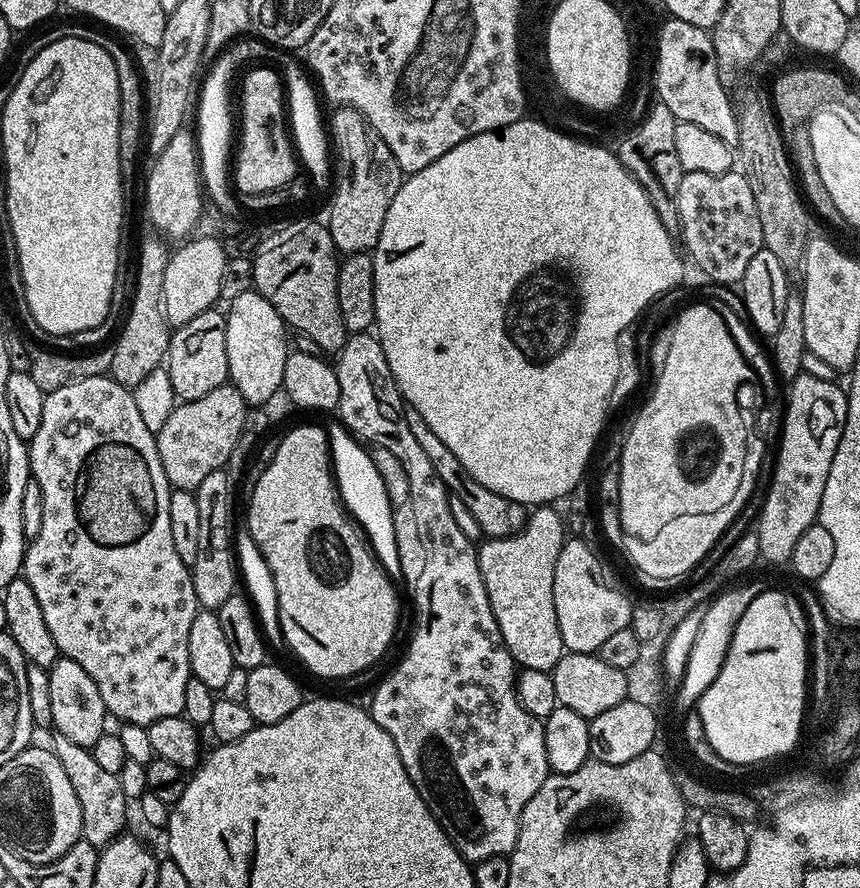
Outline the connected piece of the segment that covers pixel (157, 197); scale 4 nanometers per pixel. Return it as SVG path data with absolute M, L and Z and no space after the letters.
M181 130L155 154L156 161L144 184L144 208L148 211L148 220L161 232L157 232L161 237L175 242L187 241L197 231L196 223L206 205L206 192L200 175L200 149L195 135L191 131Z

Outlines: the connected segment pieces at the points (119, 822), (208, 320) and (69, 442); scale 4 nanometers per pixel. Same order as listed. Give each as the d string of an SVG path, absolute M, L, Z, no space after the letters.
M55 733L53 737L52 751L68 775L70 786L74 788L82 809L81 837L99 850L125 831L128 797L122 790L119 776L107 773L102 766L99 766L91 749L78 746L76 742L72 742L70 738L60 733Z
M209 310L179 325L168 341L166 367L170 374L170 386L174 386L177 401L206 398L210 390L229 383L228 359L226 358L226 322L223 311Z
M106 375L86 378L47 393L42 406L42 426L38 426L38 434L34 434L28 444L28 466L31 479L42 486L42 530L38 530L36 537L25 547L22 579L30 582L30 590L34 590L38 606L42 606L42 618L46 618L46 627L61 657L78 662L78 666L94 678L94 686L98 686L98 694L102 694L105 713L109 717L117 716L117 721L147 726L158 722L158 718L181 715L186 702L186 682L192 679L188 643L198 605L191 567L178 558L174 538L170 535L170 494L174 489L168 483L166 470L162 470L162 458L158 458L156 433L146 427L146 422L142 422L142 414L138 414L132 392L112 379L111 375Z

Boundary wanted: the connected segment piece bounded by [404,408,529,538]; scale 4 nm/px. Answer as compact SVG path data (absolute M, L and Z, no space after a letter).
M408 408L404 417L410 426L410 434L414 434L418 446L422 446L422 450L425 452L426 458L430 458L434 470L438 470L438 478L442 478L449 493L457 495L461 501L466 502L467 509L474 514L474 519L478 522L485 537L512 536L527 522L529 509L510 498L502 498L502 494L494 494L494 490L486 490L486 486L482 486L482 482L475 480L466 470L466 466L462 466L462 462L458 462L458 458L454 458L450 446L446 446L446 442L442 442L442 438L438 438L438 434L434 434L434 430L430 430L430 426L426 426L426 422L423 420L422 414L418 414L418 410Z

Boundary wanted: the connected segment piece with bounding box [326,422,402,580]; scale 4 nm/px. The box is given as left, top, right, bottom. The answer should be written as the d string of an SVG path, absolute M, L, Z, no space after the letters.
M343 423L327 427L329 438L329 453L333 467L333 479L337 484L337 491L341 503L358 525L360 525L369 547L375 553L376 559L383 566L385 572L393 580L398 580L402 574L402 560L398 548L398 536L394 526L394 512L388 496L386 482L364 447Z

